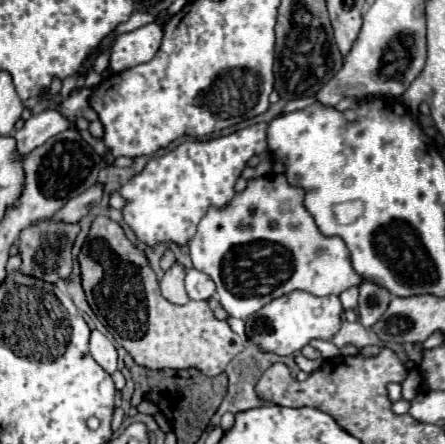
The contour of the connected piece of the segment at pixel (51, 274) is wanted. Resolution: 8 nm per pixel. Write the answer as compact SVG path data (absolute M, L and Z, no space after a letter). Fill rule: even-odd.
M42 220L26 230L22 230L20 234L20 254L22 254L22 266L20 270L26 274L32 274L40 280L46 282L58 282L60 278L68 278L70 270L72 270L72 256L70 256L70 248L72 242L78 234L78 224L54 224L50 220Z

